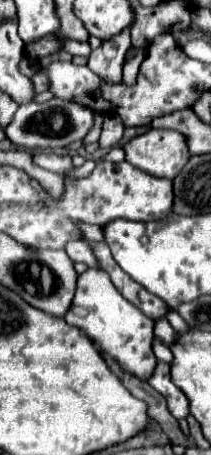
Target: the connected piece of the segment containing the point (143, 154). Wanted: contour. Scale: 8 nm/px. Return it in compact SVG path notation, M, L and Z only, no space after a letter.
M148 130L122 148L126 162L158 178L174 178L190 158L184 136L174 130Z

